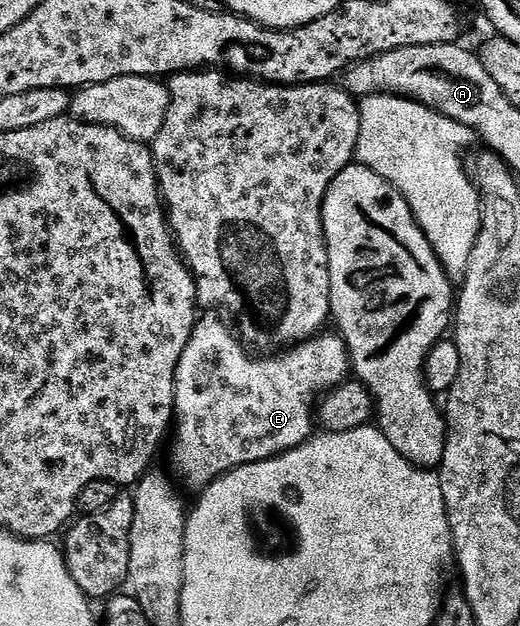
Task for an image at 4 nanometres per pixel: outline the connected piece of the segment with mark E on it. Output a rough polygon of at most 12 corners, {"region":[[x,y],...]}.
{"region":[[215,316],[175,374],[196,489],[306,443],[344,382],[338,333],[260,357]]}

